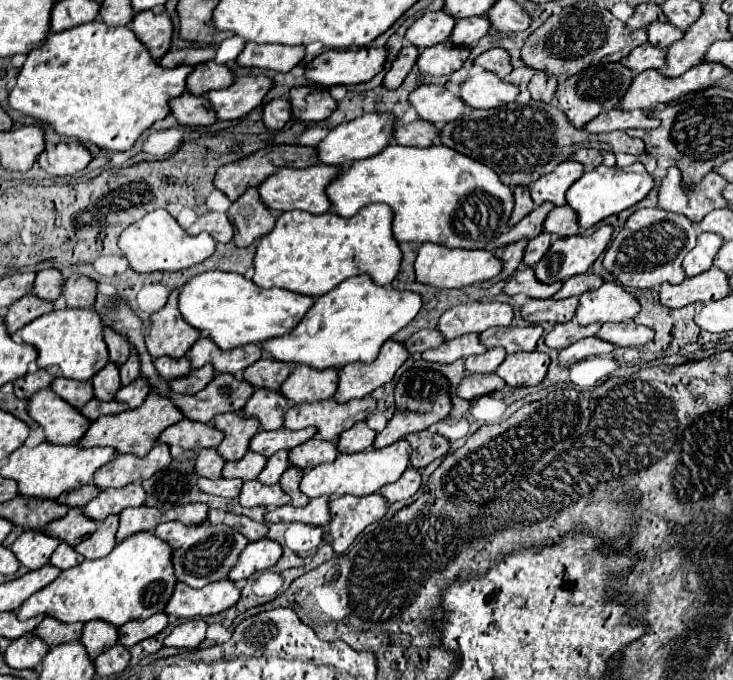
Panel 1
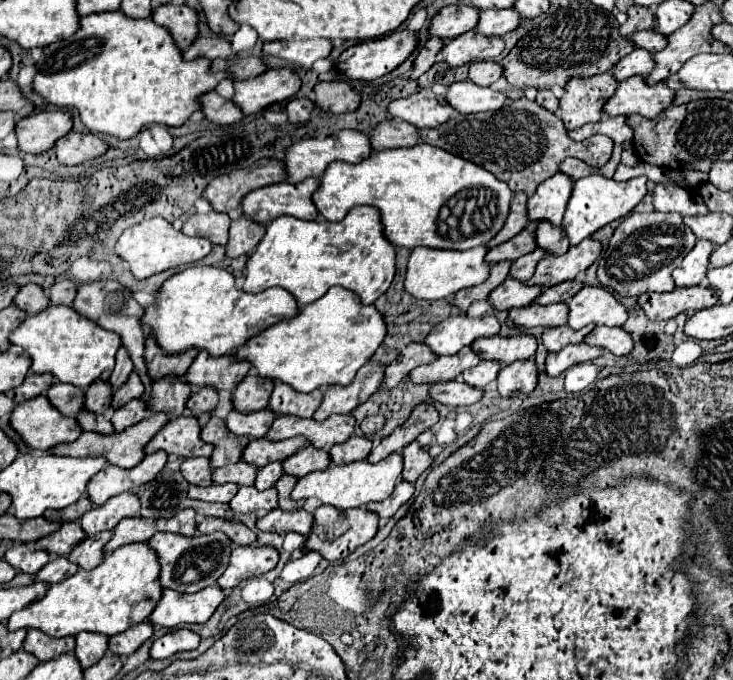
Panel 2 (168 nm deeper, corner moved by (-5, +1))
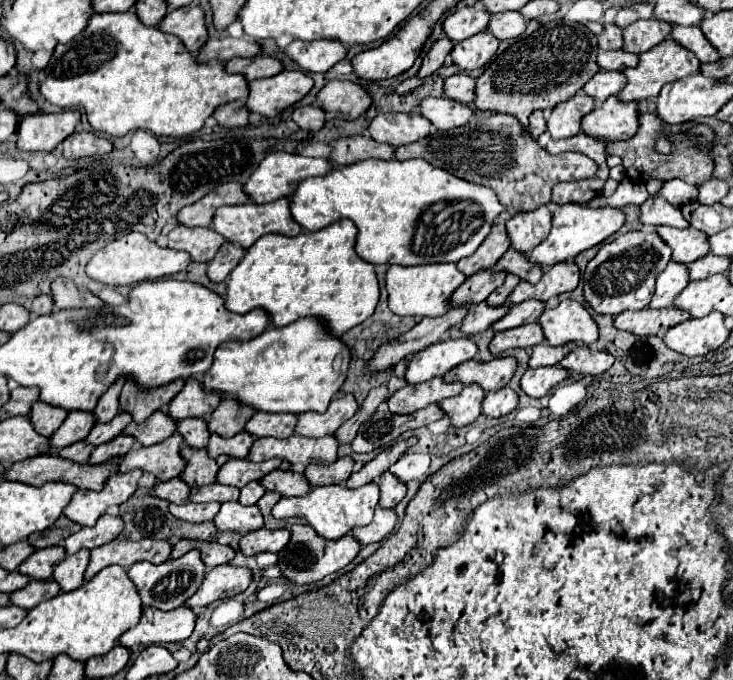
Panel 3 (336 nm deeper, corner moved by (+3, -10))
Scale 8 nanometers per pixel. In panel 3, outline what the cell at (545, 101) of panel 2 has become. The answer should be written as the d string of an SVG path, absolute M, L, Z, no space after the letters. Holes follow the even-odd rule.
M535 110L535 112L529 116L529 132L531 132L531 136L537 140L545 130L547 130L547 124L545 124L543 112L541 112L541 110Z

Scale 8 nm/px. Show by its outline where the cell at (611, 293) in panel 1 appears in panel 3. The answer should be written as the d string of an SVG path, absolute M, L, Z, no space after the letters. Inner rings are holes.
M563 300L557 308L545 310L537 322L551 346L563 346L567 342L583 342L591 346L599 336L589 310L573 300Z

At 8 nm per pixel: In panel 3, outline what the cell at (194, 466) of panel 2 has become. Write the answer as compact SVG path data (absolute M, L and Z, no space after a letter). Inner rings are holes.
M173 478L169 482L159 482L149 490L151 496L157 496L161 500L173 502L173 504L185 504L189 502L189 486L185 486L179 478Z

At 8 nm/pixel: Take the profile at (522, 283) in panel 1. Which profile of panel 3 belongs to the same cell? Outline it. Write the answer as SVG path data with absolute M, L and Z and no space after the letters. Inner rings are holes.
M487 302L473 304L473 308L469 308L467 316L463 318L461 332L463 332L465 336L479 334L479 332L487 330L493 322L497 322L499 318L503 318L507 312L509 312L509 306L507 306L507 304L503 304L503 306L499 306L499 308L493 308L493 306L489 306Z

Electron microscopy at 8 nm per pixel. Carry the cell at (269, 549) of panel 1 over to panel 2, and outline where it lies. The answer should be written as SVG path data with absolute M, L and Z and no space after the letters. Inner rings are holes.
M237 545L231 551L229 567L223 577L217 581L223 591L231 591L241 581L263 575L275 569L279 561L279 551L275 547L255 547L255 545Z

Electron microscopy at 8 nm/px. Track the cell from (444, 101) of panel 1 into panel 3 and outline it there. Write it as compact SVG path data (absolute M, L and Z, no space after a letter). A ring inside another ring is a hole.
M379 114L369 124L369 136L377 142L391 144L393 148L401 144L411 144L419 138L425 138L431 130L429 120L423 120L421 114Z

